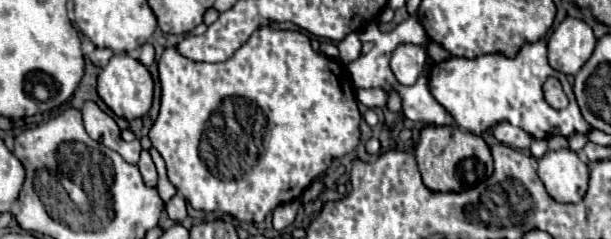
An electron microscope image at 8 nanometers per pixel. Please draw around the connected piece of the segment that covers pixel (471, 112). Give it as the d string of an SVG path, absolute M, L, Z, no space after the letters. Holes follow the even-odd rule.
M545 40L523 46L523 50L515 58L503 58L501 54L485 54L483 58L475 60L451 58L433 64L429 72L429 88L433 98L453 116L455 124L461 130L473 134L483 134L499 122L511 122L513 126L523 128L533 138L569 138L575 132L587 134L591 130L575 102L573 88L567 82L565 74L559 74L549 66ZM549 76L555 76L563 84L563 90L569 98L569 106L565 110L551 108L543 98L543 82Z

